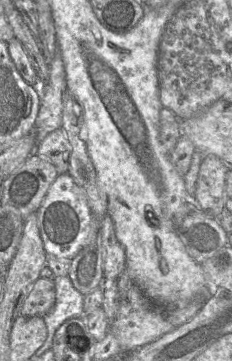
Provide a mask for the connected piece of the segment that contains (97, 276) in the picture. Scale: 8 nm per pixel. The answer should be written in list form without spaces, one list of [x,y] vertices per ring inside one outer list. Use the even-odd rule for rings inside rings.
[[[99,229],[92,241],[84,246],[70,262],[68,277],[82,295],[101,286],[103,277],[103,245]]]

